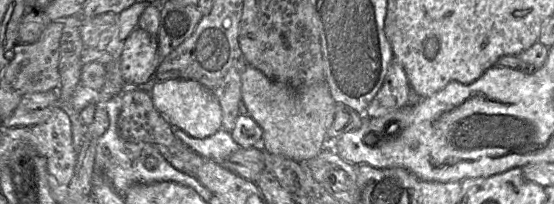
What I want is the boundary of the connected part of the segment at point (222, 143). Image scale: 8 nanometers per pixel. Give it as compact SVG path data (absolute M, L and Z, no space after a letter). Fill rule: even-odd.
M174 127L173 132L192 151L220 165L240 148L233 140L231 133L222 129L205 138L194 138L178 127Z

